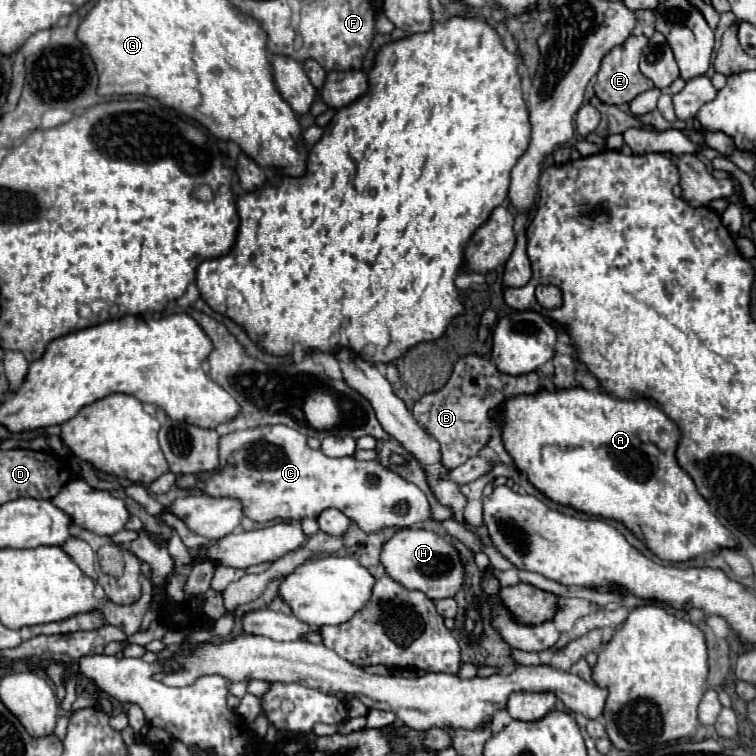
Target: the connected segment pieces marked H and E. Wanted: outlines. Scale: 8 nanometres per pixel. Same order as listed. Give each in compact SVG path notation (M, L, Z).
M402 528L400 532L396 532L382 548L382 564L392 580L408 590L424 592L430 600L452 598L462 586L464 578L458 550L454 550L454 546L446 538L424 528Z
M628 36L626 38L626 42L624 44L620 44L620 46L616 46L616 48L612 48L606 56L604 56L604 60L602 60L602 66L600 66L600 70L598 70L598 74L596 74L596 84L594 84L594 92L596 92L596 96L602 100L602 102L606 102L606 104L630 104L638 94L642 94L642 92L646 92L646 90L650 90L654 84L646 78L646 76L642 76L642 72L638 70L638 58L640 58L640 54L642 54L642 48L648 44L648 38L646 36Z

